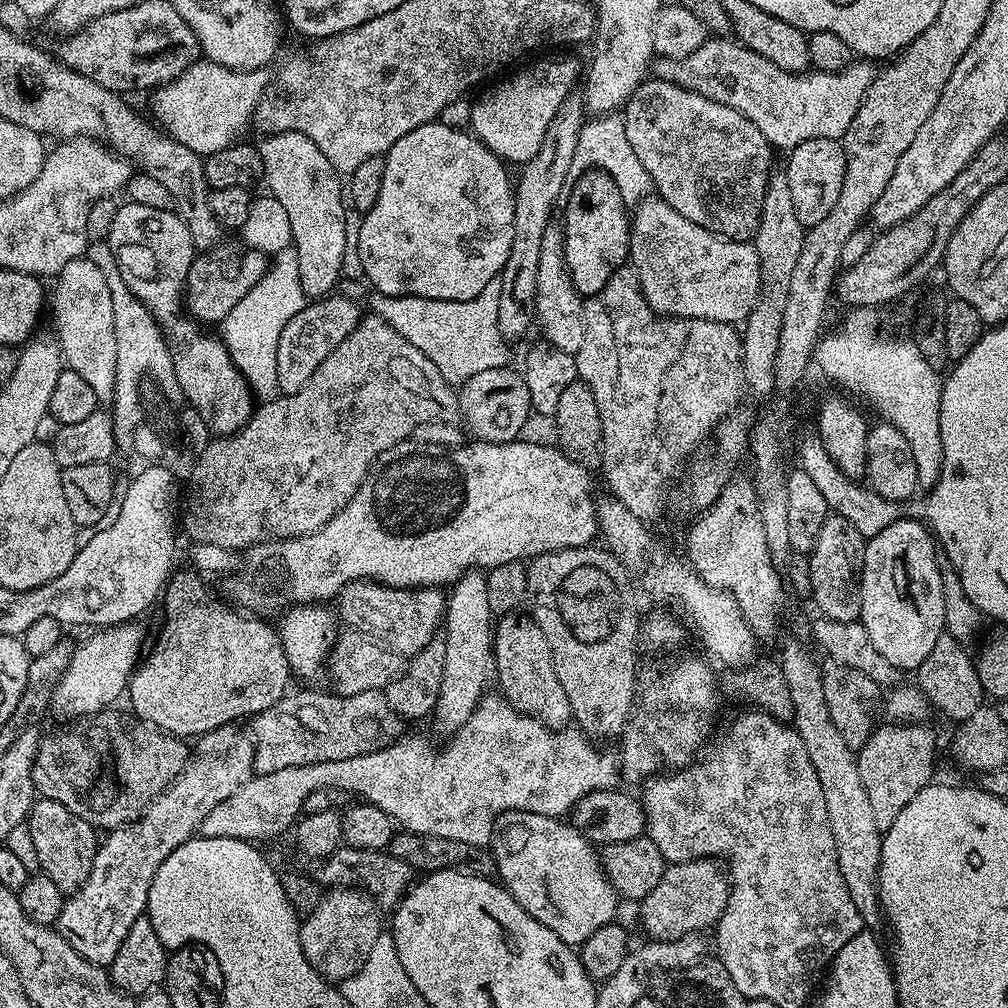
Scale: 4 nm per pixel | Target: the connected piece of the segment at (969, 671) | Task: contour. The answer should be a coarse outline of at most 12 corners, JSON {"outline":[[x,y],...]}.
{"outline":[[953,636],[914,672],[929,705],[953,722],[986,704],[975,659]]}

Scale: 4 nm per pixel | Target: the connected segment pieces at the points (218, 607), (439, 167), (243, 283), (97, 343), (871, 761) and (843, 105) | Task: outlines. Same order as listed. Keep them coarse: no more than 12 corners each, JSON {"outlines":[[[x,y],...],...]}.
{"outlines":[[[199,571],[162,593],[131,711],[199,738],[289,691],[280,633]],[[433,122],[358,230],[387,296],[469,300],[514,242],[505,161]],[[221,242],[184,283],[191,319],[219,325],[268,272],[269,257]],[[94,262],[50,288],[63,363],[115,393],[114,298]],[[884,722],[858,750],[880,829],[933,783],[936,736]],[[735,38],[650,72],[738,110],[773,149],[843,138],[876,78],[787,72]]]}

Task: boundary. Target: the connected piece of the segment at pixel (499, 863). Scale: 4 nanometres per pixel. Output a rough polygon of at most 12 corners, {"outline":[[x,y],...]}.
{"outline":[[504,812],[499,883],[562,942],[617,919],[597,849],[567,819]]}

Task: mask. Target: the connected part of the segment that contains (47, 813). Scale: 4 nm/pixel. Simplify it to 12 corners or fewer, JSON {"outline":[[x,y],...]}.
{"outline":[[62,802],[28,811],[40,872],[66,894],[86,882],[98,832]]}

